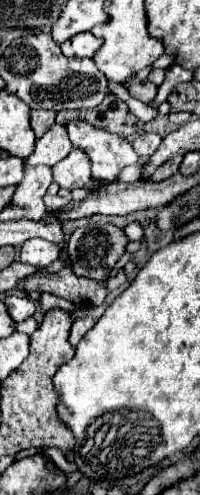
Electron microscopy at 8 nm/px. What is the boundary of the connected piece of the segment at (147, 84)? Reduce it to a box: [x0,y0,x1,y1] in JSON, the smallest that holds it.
[126,78,156,104]

